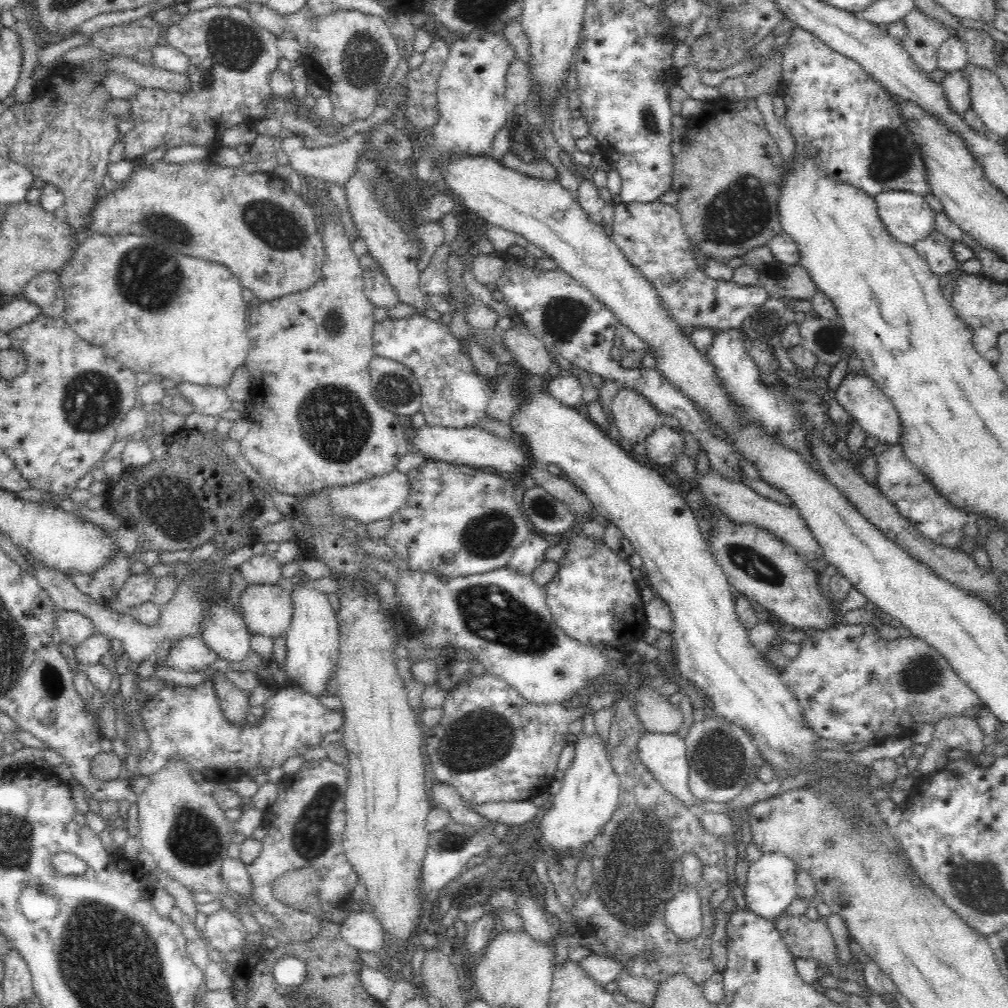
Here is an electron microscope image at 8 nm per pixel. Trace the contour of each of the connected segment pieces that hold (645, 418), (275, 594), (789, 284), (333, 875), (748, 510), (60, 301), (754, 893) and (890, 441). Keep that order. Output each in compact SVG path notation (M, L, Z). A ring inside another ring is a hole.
M623 384L616 391L611 403L615 424L626 448L647 439L658 423L664 424L666 421L666 417L662 417L662 413L645 396Z
M279 585L248 586L239 598L241 615L252 634L283 641L293 617L290 591Z
M767 245L754 246L738 257L742 259L742 265L758 273L759 285L769 296L810 301L818 292L804 267L776 260Z
M329 758L306 761L296 774L287 774L285 778L278 782L278 799L264 810L264 819L262 827L266 829L266 838L262 840L263 848L260 857L247 865L252 884L253 899L262 907L266 908L268 913L274 913L278 923L284 927L281 933L282 939L289 940L301 939L307 941L314 937L320 930L320 923L313 919L301 916L298 912L289 906L286 906L280 899L274 896L272 886L273 882L284 875L285 872L296 870L298 868L313 866L321 876L322 882L318 884L319 901L325 919L331 920L331 915L335 909L344 905L350 900L350 896L360 882L358 873L346 859L345 849L343 848L343 836L346 828L345 814L345 793L347 788L348 772L346 768L335 764Z
M682 453L673 462L673 467L679 478L684 478L684 480L692 482L692 486L694 486L694 480L697 478L697 484L700 485L705 495L705 500L707 500L711 506L716 507L722 514L725 514L728 519L738 524L756 525L756 527L771 532L772 535L783 540L786 546L789 546L796 552L802 561L805 563L812 561L820 565L822 561L822 551L820 551L820 547L818 547L814 535L808 531L806 521L800 517L800 513L798 513L794 507L768 500L760 494L757 494L746 484L734 482L732 479L718 475L718 472L709 471L705 476L697 476L696 463L694 463L694 460L688 458L685 453Z
M46 271L35 276L23 288L21 296L31 304L36 304L41 316L59 318L65 310L63 288L55 272Z
M778 852L762 854L760 859L750 864L747 869L747 882L743 892L750 911L766 920L776 920L795 899L797 872L797 864L784 854Z
M846 374L839 387L831 393L831 396L842 408L850 414L854 422L866 432L866 435L874 436L880 443L888 446L900 445L902 436L902 423L895 406L890 399L874 384L868 376L862 374Z

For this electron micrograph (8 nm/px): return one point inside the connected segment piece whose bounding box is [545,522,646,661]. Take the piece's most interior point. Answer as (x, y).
(593, 598)

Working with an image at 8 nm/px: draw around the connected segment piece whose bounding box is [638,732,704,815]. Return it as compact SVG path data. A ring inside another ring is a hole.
M646 732L639 740L638 754L646 768L656 778L656 781L675 798L681 801L682 806L690 808L696 814L704 814L698 808L702 801L698 801L690 791L690 770L687 759L687 748L683 737L670 733Z

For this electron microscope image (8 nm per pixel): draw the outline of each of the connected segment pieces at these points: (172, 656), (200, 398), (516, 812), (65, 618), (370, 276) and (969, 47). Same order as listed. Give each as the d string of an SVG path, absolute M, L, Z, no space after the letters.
M196 636L177 640L174 646L170 646L162 662L157 662L154 657L153 666L155 670L159 667L174 667L186 672L196 672L208 669L208 666L218 659L216 653L208 648L203 638Z
M182 382L177 385L179 395L184 396L198 413L212 416L222 415L232 408L232 400L226 395L224 386L202 386Z
M529 799L520 802L490 802L482 806L470 803L469 806L490 822L508 825L523 825L534 819L538 812L538 808Z
M61 610L56 622L61 640L75 650L90 635L97 634L92 621L79 612Z
M372 264L363 275L363 292L373 308L390 310L399 304L399 298L380 266Z
M967 28L963 40L966 46L966 64L978 68L996 71L997 62L994 55L995 41L981 29Z

